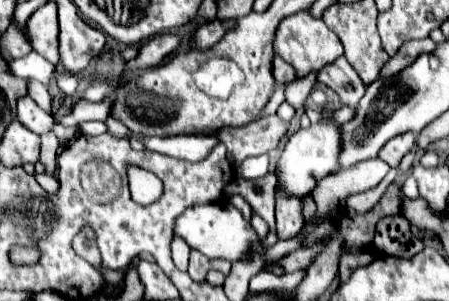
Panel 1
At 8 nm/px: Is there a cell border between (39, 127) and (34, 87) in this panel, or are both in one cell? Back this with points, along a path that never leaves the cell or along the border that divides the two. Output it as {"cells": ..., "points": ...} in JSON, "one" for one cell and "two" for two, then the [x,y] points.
{"cells":"two","points":[[30,96],[44,111],[53,113]]}

